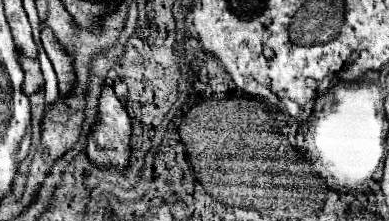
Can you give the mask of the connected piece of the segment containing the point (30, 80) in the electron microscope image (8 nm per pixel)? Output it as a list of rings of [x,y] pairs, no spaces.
[[[21,55],[21,63],[25,69],[25,83],[23,83],[23,93],[31,95],[43,85],[43,77],[39,71],[39,61],[37,59],[27,59]]]

